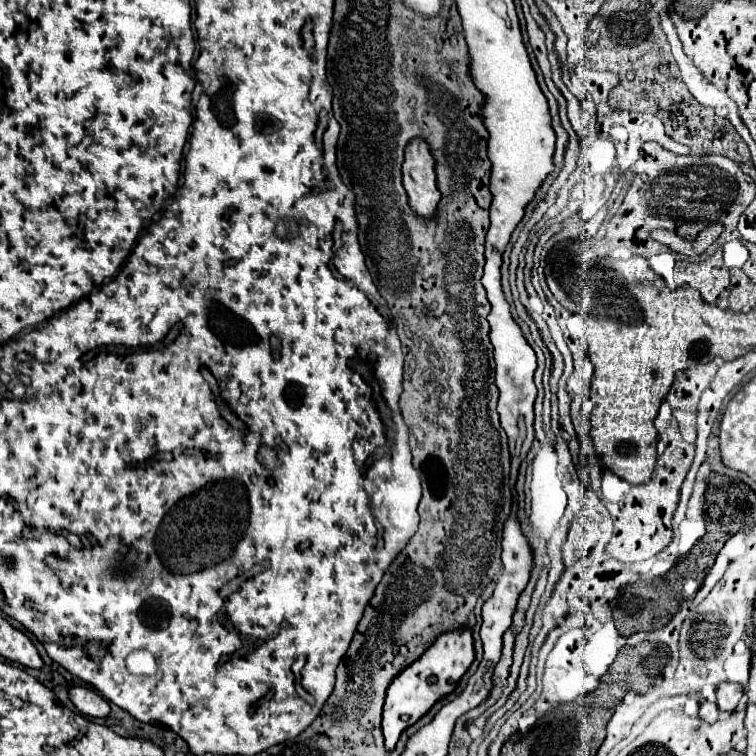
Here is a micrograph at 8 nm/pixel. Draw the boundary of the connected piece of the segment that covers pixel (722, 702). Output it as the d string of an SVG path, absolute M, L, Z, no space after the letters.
M722 683L716 689L716 703L722 711L734 711L744 695L744 689L740 683Z

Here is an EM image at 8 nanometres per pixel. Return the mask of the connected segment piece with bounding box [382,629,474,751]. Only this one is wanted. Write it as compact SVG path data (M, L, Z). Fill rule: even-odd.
M468 629L450 631L444 633L436 645L432 645L418 661L414 661L410 667L406 667L388 687L386 703L384 703L384 717L382 717L382 731L384 731L384 743L388 751L394 751L400 735L404 729L414 725L424 713L430 711L430 707L450 695L460 677L468 671L470 663L474 661L474 647L472 647L472 633Z

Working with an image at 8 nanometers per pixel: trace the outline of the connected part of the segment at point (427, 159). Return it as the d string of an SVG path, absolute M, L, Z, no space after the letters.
M414 139L406 147L406 159L402 165L404 189L408 193L408 203L416 217L430 221L436 213L440 191L436 185L434 159L428 145L422 139Z

